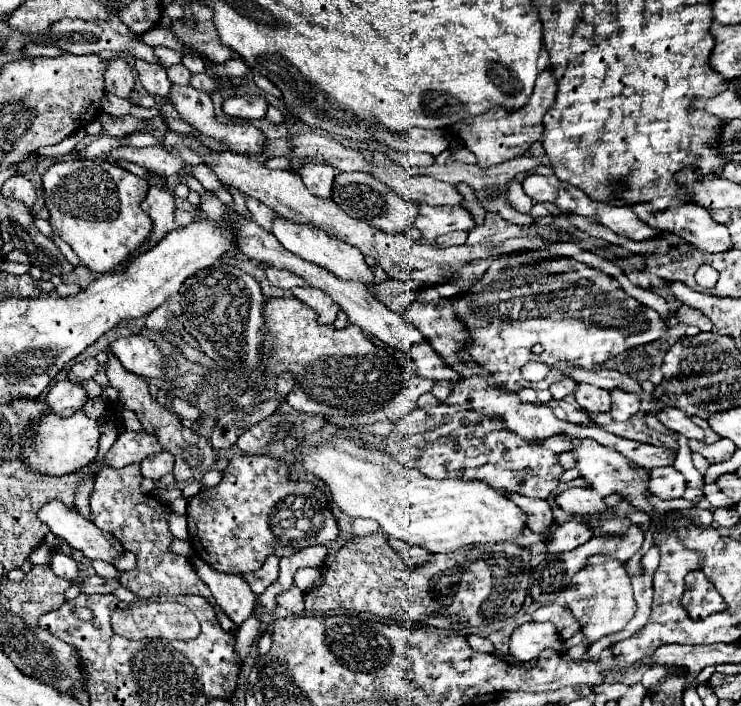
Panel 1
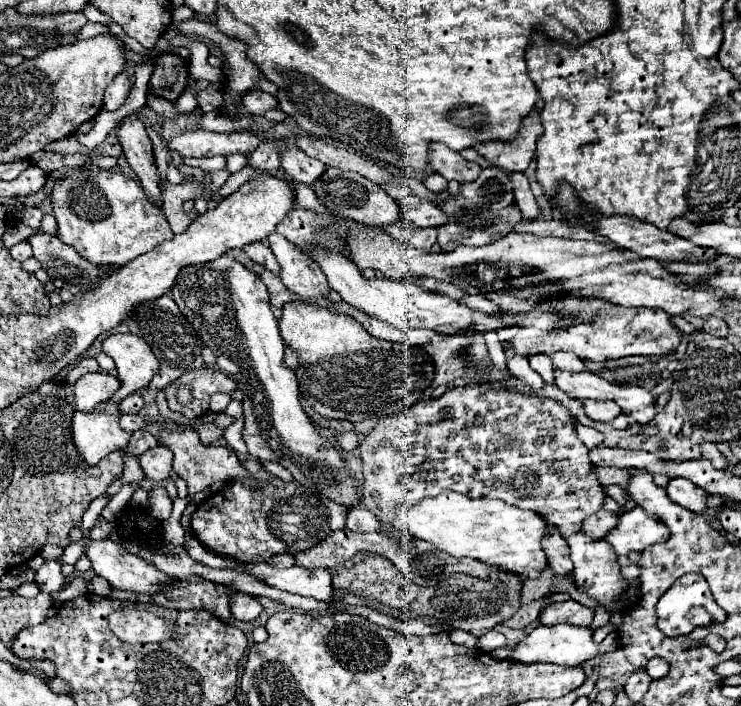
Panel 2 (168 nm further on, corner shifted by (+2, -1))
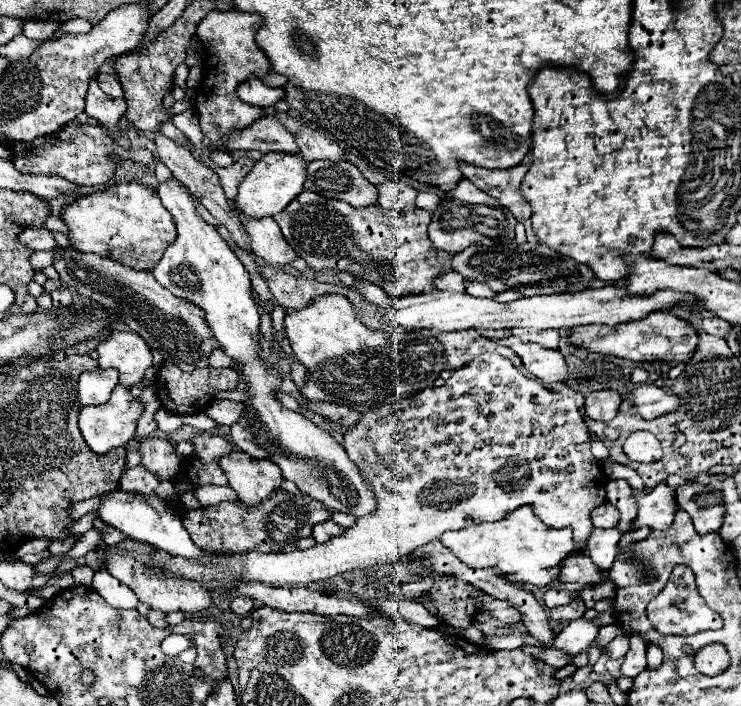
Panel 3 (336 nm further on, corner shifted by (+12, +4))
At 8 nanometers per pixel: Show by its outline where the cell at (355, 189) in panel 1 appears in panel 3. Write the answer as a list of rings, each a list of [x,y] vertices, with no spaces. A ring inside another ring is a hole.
[[[312,161],[306,169],[304,189],[326,199],[344,201],[356,209],[378,203],[378,189],[348,161]]]

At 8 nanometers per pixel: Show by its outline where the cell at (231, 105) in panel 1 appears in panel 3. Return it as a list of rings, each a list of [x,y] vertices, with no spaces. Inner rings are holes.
[[[260,79],[244,81],[236,93],[244,103],[254,105],[254,107],[270,107],[270,105],[276,105],[280,99],[284,99],[282,89],[266,87]]]

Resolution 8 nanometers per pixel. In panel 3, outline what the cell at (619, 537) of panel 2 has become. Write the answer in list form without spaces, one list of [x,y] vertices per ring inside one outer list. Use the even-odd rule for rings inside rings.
[[[666,483],[656,485],[650,493],[636,493],[638,515],[632,521],[632,529],[648,527],[650,531],[664,531],[672,525],[676,513],[674,489]]]

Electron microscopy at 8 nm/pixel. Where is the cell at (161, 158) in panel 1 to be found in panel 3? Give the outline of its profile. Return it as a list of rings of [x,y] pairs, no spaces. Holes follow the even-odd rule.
[[[262,117],[240,131],[232,131],[232,133],[224,135],[222,145],[228,151],[256,149],[260,153],[272,151],[272,153],[298,155],[298,145],[296,145],[294,137],[274,117]]]

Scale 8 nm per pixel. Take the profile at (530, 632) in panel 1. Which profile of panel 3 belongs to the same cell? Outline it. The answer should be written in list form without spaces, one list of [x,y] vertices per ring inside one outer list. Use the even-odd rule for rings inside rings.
[[[606,611],[604,615],[600,615],[596,621],[588,621],[588,619],[574,619],[570,621],[560,633],[554,635],[552,639],[552,647],[558,651],[564,651],[568,657],[576,657],[582,651],[586,651],[586,647],[596,639],[600,625],[608,625],[614,623],[614,613]]]

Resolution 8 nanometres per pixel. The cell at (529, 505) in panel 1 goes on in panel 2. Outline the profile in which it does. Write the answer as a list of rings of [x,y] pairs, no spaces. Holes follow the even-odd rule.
[[[550,526],[550,534],[546,536],[546,554],[550,558],[550,568],[556,576],[568,576],[574,572],[574,564],[570,560],[570,550],[562,534],[558,534],[556,526]]]

